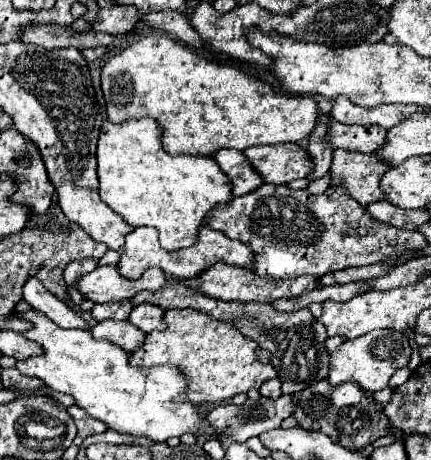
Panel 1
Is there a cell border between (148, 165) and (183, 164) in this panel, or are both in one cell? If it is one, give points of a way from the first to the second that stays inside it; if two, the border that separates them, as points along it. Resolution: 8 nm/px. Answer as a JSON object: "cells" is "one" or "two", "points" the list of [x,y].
{"cells":"one","points":[[165,166]]}

